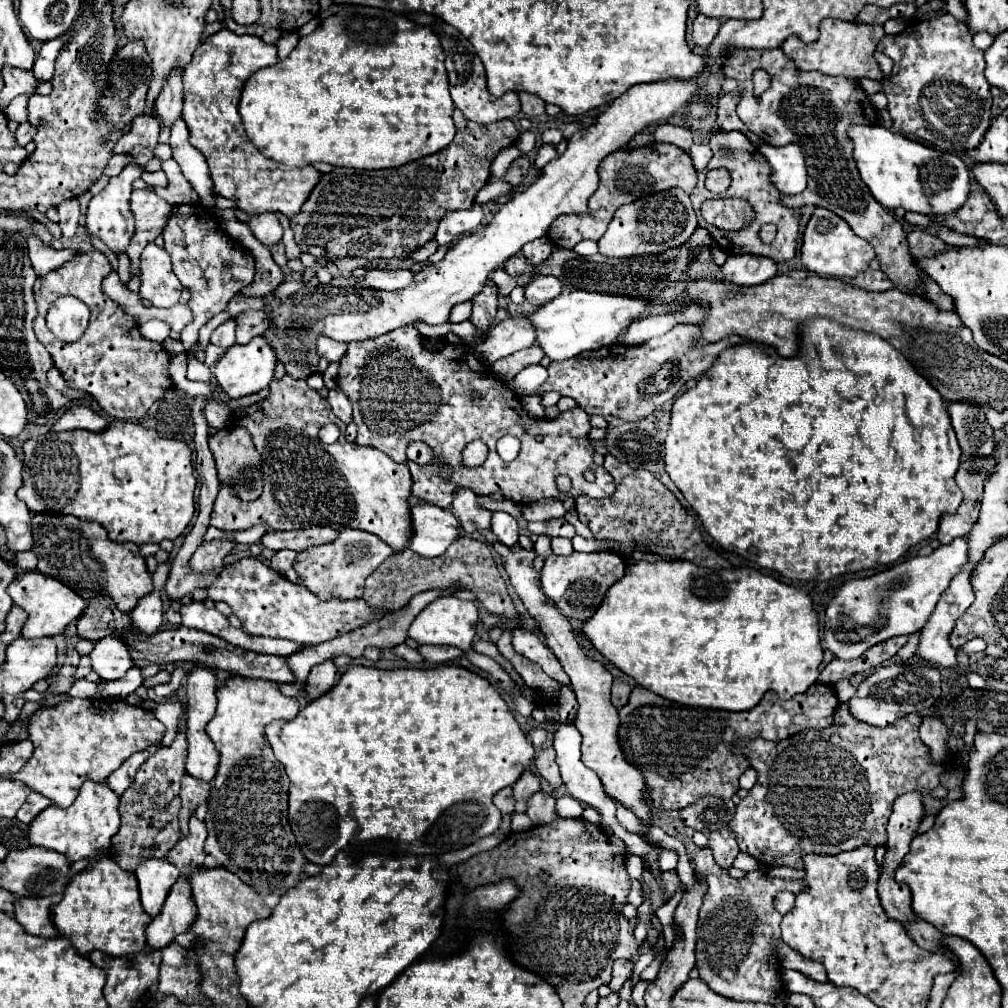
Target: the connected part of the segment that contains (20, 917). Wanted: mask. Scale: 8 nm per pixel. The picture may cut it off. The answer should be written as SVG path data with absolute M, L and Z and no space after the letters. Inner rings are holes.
M63 893L51 897L29 897L15 901L15 919L31 935L39 937L57 937L59 931L51 921L51 905L61 899Z

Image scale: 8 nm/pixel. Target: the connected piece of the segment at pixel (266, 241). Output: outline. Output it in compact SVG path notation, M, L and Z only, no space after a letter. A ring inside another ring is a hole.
M237 211L239 221L247 223L253 235L263 243L263 245L275 245L283 237L283 227L277 219L275 213L263 213L263 215L245 215L243 211Z

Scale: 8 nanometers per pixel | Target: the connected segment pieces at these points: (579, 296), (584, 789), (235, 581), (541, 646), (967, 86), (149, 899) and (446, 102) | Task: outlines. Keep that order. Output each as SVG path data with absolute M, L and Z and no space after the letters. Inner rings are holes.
M573 291L569 295L561 293L553 301L537 307L531 313L525 313L527 321L535 329L535 341L545 351L551 361L567 361L581 351L593 351L597 347L615 343L617 335L621 335L633 319L637 319L645 311L647 303L641 299L589 293L589 291Z
M569 723L559 725L557 731L555 731L555 737L553 737L553 747L555 747L555 751L557 751L557 765L559 765L561 779L563 779L563 785L567 787L569 795L575 797L577 801L583 801L585 805L595 807L595 809L599 811L599 815L601 815L601 825L607 827L607 829L611 829L615 837L619 837L621 841L625 841L629 853L633 853L633 855L643 855L645 851L649 851L649 845L647 845L639 835L627 831L627 829L617 821L617 817L615 817L615 811L617 811L615 801L611 801L611 799L605 795L605 791L603 791L601 781L597 779L597 775L593 775L593 771L589 771L589 769L583 765L583 761L581 761L581 735L579 735L577 727L575 727L575 725L569 725Z
M247 557L229 565L217 581L207 587L207 595L211 601L225 601L233 613L241 619L243 629L251 635L265 635L265 637L279 637L291 639L301 645L319 645L341 637L381 615L373 615L365 601L349 603L349 601L325 601L321 603L315 595L309 595L305 587L287 581L281 573L269 569L269 565L261 563L259 559Z
M513 629L513 647L517 653L537 663L551 679L555 679L561 685L569 685L569 677L563 671L561 663L535 633L525 629Z
M949 13L925 21L915 21L907 25L901 33L883 37L881 43L877 45L877 51L893 59L893 71L887 79L883 79L883 93L889 99L887 111L893 119L895 133L913 139L923 139L933 149L945 153L969 151L983 141L991 125L991 91L989 91L991 85L983 75L985 71L983 51L973 47L971 33L963 21L955 19Z
M147 859L135 869L135 877L139 881L143 909L151 917L157 917L171 887L179 879L179 869L167 859Z
M345 7L335 15L329 15L319 23L319 27L311 33L299 39L297 47L291 51L289 57L279 59L275 65L259 69L253 73L243 87L241 101L239 101L239 115L243 119L247 137L253 141L253 145L267 157L277 163L289 165L289 167L303 167L303 165L313 165L317 161L335 165L335 167L351 167L351 169L393 169L401 167L409 161L427 157L431 153L441 151L445 145L449 145L455 137L455 125L451 119L451 113L455 109L451 95L449 95L449 81L447 81L447 71L445 71L445 53L441 49L439 37L425 25L419 25L405 15L393 13L393 11L381 11L381 9L359 9L359 7Z

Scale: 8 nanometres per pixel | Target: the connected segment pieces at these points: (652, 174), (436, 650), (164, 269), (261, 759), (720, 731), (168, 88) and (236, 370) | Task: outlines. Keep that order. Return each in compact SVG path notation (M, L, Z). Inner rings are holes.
M661 143L637 147L631 151L615 151L613 155L607 155L603 159L597 171L599 171L599 189L593 193L593 199L589 199L589 211L581 215L561 215L551 223L547 237L555 245L573 249L583 239L599 241L607 231L607 225L611 223L615 211L621 205L633 203L639 197L665 191L669 187L681 187L683 191L691 193L697 183L697 173L691 163L691 157L675 145L661 145Z
M423 645L423 647L419 647L419 653L423 653L423 657L427 657L429 663L447 663L447 661L457 659L457 657L463 655L461 649L451 647L451 645L441 645L441 647Z
M149 243L141 255L141 297L155 307L171 307L179 301L181 289L169 253Z
M233 675L225 681L223 689L221 687L217 689L217 713L207 723L207 735L211 737L217 751L221 753L221 763L215 779L211 781L209 809L205 817L205 825L209 831L209 837L205 841L205 853L209 853L219 867L231 871L233 875L237 875L241 881L245 881L259 893L283 895L287 889L295 887L301 881L301 871L303 871L303 865L307 863L305 857L301 857L301 851L287 823L289 779L265 739L267 723L281 717L293 719L297 713L299 713L297 697L283 695L275 681Z
M815 683L807 695L795 695L789 701L779 699L775 691L767 691L757 707L741 713L685 707L637 685L631 691L629 703L619 711L619 743L625 759L643 771L653 807L681 809L703 795L731 799L739 791L739 775L749 767L749 763L743 755L737 757L729 753L735 737L749 735L767 741L781 741L803 729L825 729L833 725L837 705L835 687L825 683Z
M175 67L169 73L167 83L163 85L159 97L155 99L157 113L161 115L161 121L167 127L171 127L171 123L181 117L181 107L183 107L183 81L181 81L181 75L183 75L183 69Z
M257 337L257 339L251 339L251 343L247 343L247 345L233 345L225 353L225 357L215 365L213 375L219 383L219 387L231 399L239 399L245 395L259 393L261 389L269 387L269 383L273 379L273 369L275 369L275 353L269 347L269 343L265 341L265 337Z

